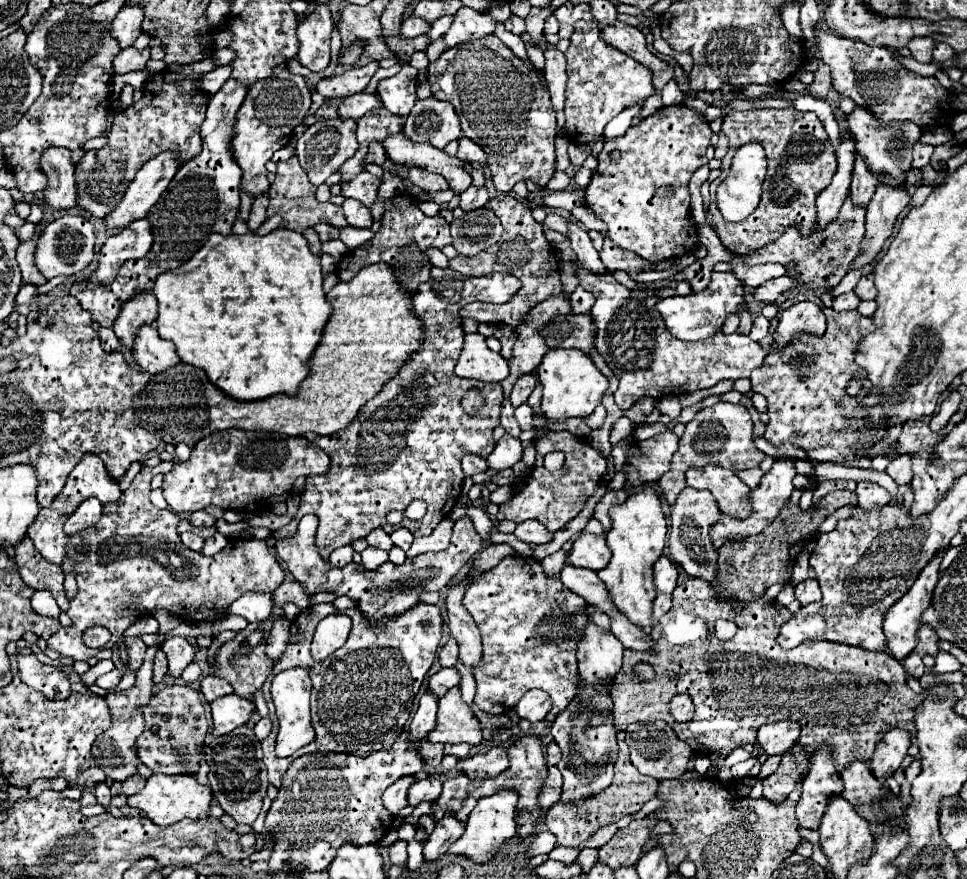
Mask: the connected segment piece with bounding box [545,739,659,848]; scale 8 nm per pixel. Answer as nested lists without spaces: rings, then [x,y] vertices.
[[[624,739],[618,740],[619,753],[614,766],[613,784],[605,788],[599,794],[593,794],[585,800],[575,800],[575,802],[557,802],[553,804],[547,814],[545,814],[545,824],[547,830],[555,834],[557,846],[571,846],[579,848],[585,840],[589,840],[601,826],[619,822],[625,814],[633,814],[641,810],[641,806],[651,800],[657,794],[659,780],[653,780],[649,776],[643,776],[637,772],[637,768],[629,760],[629,746]]]

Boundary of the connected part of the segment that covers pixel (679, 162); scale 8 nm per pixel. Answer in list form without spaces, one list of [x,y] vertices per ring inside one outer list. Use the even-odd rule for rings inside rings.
[[[677,104],[677,106],[663,106],[653,116],[641,120],[637,126],[631,126],[625,136],[607,140],[603,150],[599,152],[597,160],[599,166],[585,188],[585,204],[595,212],[599,220],[607,224],[607,236],[623,250],[631,250],[637,256],[649,262],[661,260],[677,260],[687,252],[695,252],[699,244],[699,232],[695,222],[691,220],[690,194],[687,190],[693,170],[707,164],[705,150],[711,142],[711,128],[703,114]],[[619,150],[621,160],[613,164],[609,160],[609,152]]]

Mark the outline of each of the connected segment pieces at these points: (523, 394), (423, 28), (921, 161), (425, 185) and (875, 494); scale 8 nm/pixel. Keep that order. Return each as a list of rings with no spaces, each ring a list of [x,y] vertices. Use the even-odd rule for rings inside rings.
[[[532,373],[519,376],[517,382],[515,382],[515,386],[513,386],[513,390],[511,390],[511,396],[509,396],[511,398],[511,404],[517,408],[523,402],[527,402],[527,398],[533,392],[535,386],[537,386],[537,378]]]
[[[409,14],[409,16],[403,20],[399,34],[401,34],[405,40],[413,40],[415,36],[425,34],[429,28],[431,28],[431,26],[425,24],[425,20],[417,20],[417,16],[411,16],[411,14]]]
[[[917,142],[913,148],[911,148],[911,154],[913,154],[913,168],[923,168],[925,164],[929,164],[929,158],[933,154],[933,146],[931,144],[921,144]]]
[[[411,166],[411,168],[409,168],[409,180],[411,180],[413,184],[417,184],[419,188],[427,190],[427,192],[447,190],[447,188],[449,188],[449,184],[447,184],[447,180],[445,180],[443,176],[433,174],[433,172],[429,172],[429,170],[425,170],[425,168],[419,168],[419,166]]]
[[[857,482],[857,506],[861,510],[881,510],[891,502],[891,496],[885,488],[873,482]]]

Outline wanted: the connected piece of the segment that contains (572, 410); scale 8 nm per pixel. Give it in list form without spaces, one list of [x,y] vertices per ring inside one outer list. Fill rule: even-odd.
[[[549,348],[537,366],[537,376],[543,386],[543,400],[541,400],[541,412],[551,420],[565,420],[571,416],[585,418],[589,416],[595,406],[601,402],[601,396],[607,388],[607,378],[601,374],[601,370],[593,364],[591,356],[577,348]]]

